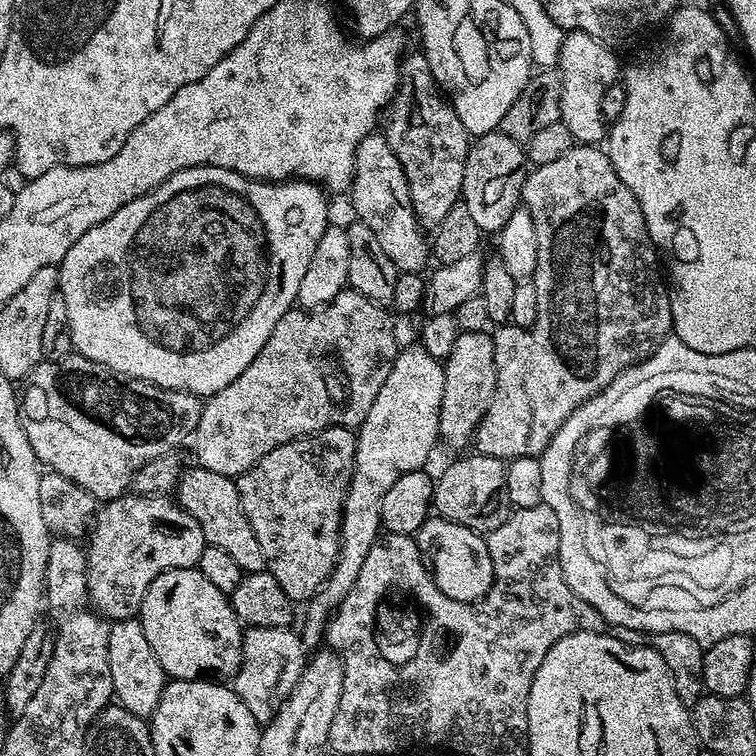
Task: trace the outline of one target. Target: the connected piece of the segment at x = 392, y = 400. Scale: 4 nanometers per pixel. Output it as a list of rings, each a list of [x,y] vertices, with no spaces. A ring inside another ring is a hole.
[[[412,342],[409,348],[401,347],[397,351],[390,374],[386,374],[386,382],[382,382],[382,390],[378,390],[378,398],[374,398],[374,406],[370,406],[370,414],[366,414],[364,421],[358,425],[356,465],[340,519],[340,553],[326,582],[307,601],[302,631],[305,649],[321,647],[332,613],[344,601],[346,594],[350,594],[362,570],[362,562],[366,562],[366,554],[370,554],[370,546],[374,546],[381,535],[380,511],[386,490],[390,490],[402,474],[421,471],[432,447],[438,444],[443,385],[443,363],[435,360],[419,343]]]

